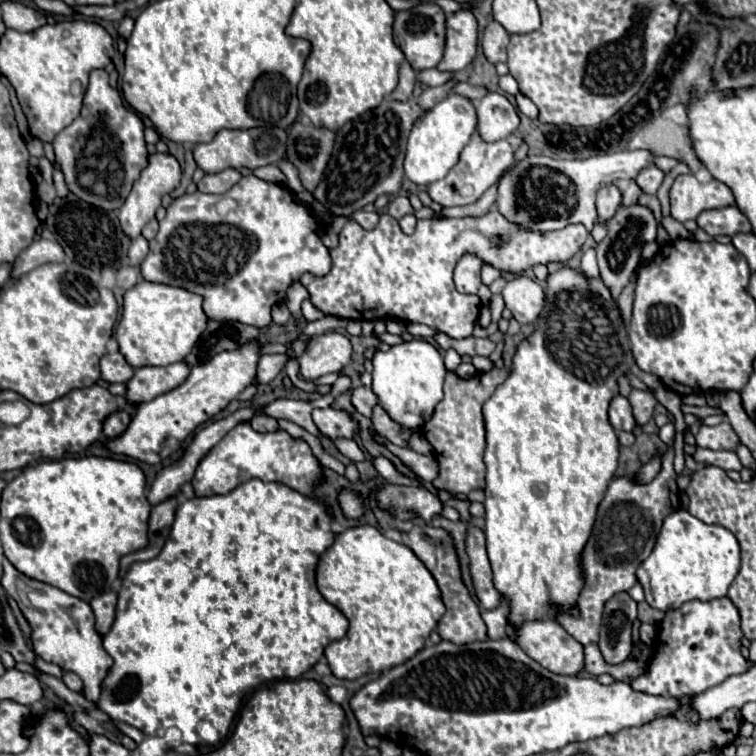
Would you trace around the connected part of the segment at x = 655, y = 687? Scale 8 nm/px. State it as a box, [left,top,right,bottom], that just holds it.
[630,597,748,717]

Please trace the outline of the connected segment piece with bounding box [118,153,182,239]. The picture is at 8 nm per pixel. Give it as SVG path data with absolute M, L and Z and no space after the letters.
M162 153L150 155L148 167L142 171L140 179L134 183L132 193L128 195L128 199L124 201L124 205L120 207L120 213L118 213L120 229L122 229L122 233L124 233L128 239L136 239L136 237L140 235L140 231L144 229L144 225L146 225L150 219L154 219L156 209L160 207L162 195L164 195L164 193L172 193L172 189L180 185L180 173L182 173L182 171L180 171L180 165L178 165L178 161L176 161L172 155L162 155Z

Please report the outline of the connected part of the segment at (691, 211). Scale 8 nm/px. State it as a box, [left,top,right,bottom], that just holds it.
[670,173,734,223]

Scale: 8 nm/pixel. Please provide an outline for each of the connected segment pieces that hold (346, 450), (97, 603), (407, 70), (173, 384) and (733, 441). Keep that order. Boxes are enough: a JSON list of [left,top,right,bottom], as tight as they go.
[[334,439,364,461],[90,591,116,635],[392,61,416,101],[126,361,190,403],[696,421,740,451]]

